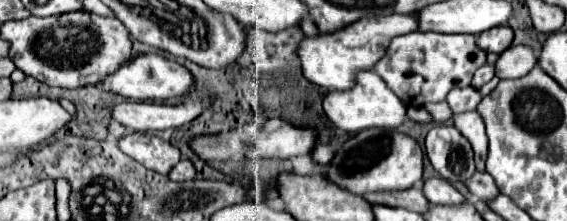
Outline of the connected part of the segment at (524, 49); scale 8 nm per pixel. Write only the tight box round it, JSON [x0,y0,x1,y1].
[495,46,537,78]

